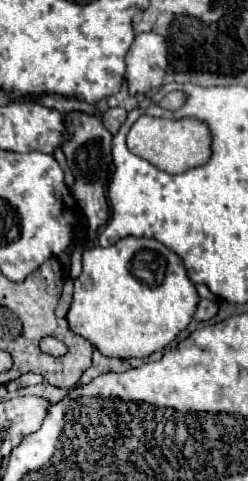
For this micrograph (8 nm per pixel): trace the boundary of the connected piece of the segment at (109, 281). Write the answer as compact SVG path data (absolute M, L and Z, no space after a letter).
M123 237L109 247L89 247L83 253L83 273L75 279L73 301L67 313L67 323L73 333L87 337L105 357L149 357L165 349L193 319L199 303L195 285L189 281L181 259L155 239Z

